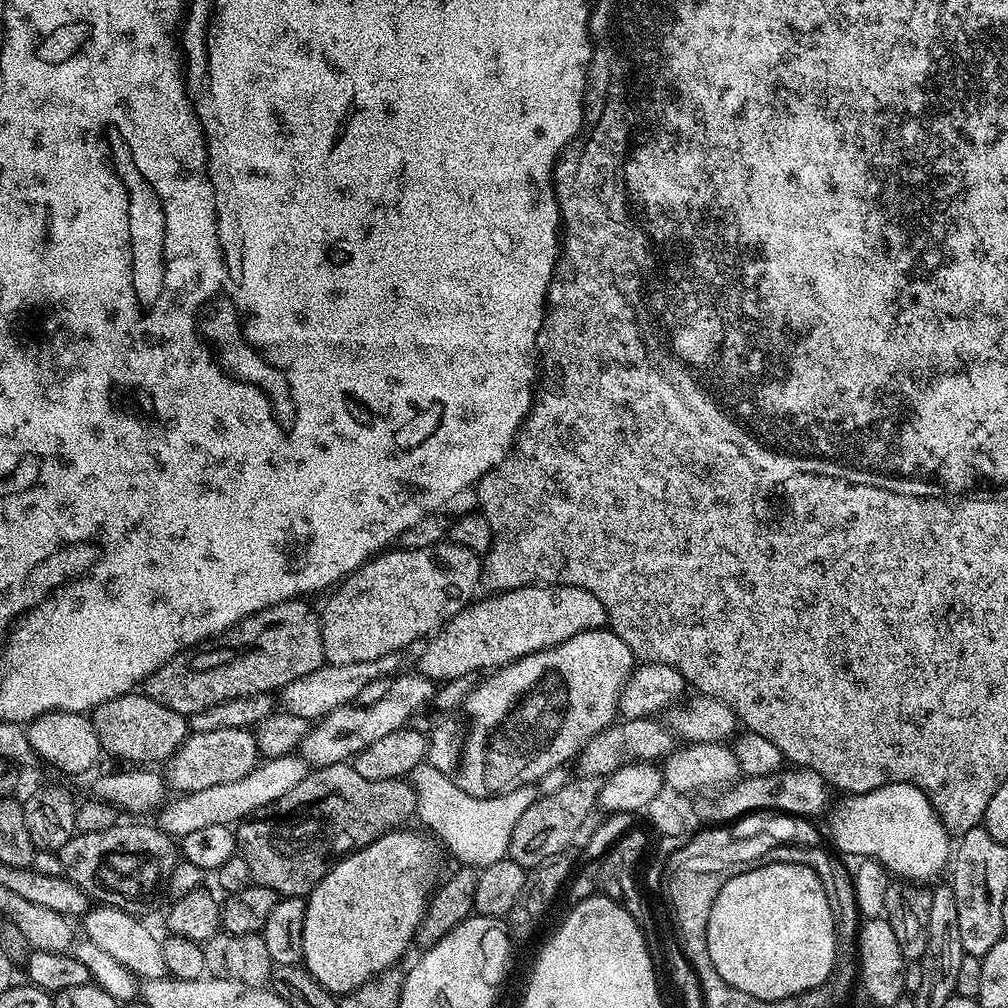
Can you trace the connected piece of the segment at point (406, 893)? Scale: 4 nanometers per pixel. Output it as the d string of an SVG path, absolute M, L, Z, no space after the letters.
M408 831L387 832L364 848L356 849L351 856L336 861L307 897L302 964L328 992L343 994L354 991L362 986L362 982L400 962L404 951L413 947L416 931L424 917L426 901L438 884L436 875L440 872L441 849L435 839L423 840L418 833Z

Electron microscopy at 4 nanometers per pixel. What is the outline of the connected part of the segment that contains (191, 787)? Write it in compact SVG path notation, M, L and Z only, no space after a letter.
M247 728L234 730L214 730L213 732L192 732L182 742L180 749L166 761L166 780L169 785L177 788L176 792L197 792L209 786L219 786L221 782L247 781L256 768L256 760L261 759L256 745L255 731Z

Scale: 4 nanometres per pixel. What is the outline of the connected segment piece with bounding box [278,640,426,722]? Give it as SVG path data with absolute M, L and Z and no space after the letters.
M415 640L410 642L404 648L398 650L390 650L390 654L382 654L382 658L374 658L370 662L346 662L345 664L330 664L325 662L318 670L314 670L314 674L306 674L303 678L296 678L294 682L290 682L285 688L280 689L278 700L282 703L283 711L290 714L298 714L302 718L306 718L310 722L321 720L326 714L330 714L334 710L338 710L342 706L359 701L360 695L371 686L375 680L387 681L389 678L395 678L405 672L413 671L419 665L422 654L426 647L424 640Z

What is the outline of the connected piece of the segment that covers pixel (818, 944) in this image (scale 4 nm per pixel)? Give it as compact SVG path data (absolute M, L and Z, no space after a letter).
M767 864L758 870L750 870L746 874L738 874L718 890L718 898L714 898L713 905L710 906L710 922L706 926L706 942L710 950L710 962L714 962L714 970L722 974L722 978L734 990L742 990L742 994L754 995L755 998L766 1000L781 1000L790 998L791 995L812 992L815 988L820 988L832 973L832 967L836 965L836 917L833 901L830 893L825 890L820 881L820 876L812 868L807 868L805 864Z

